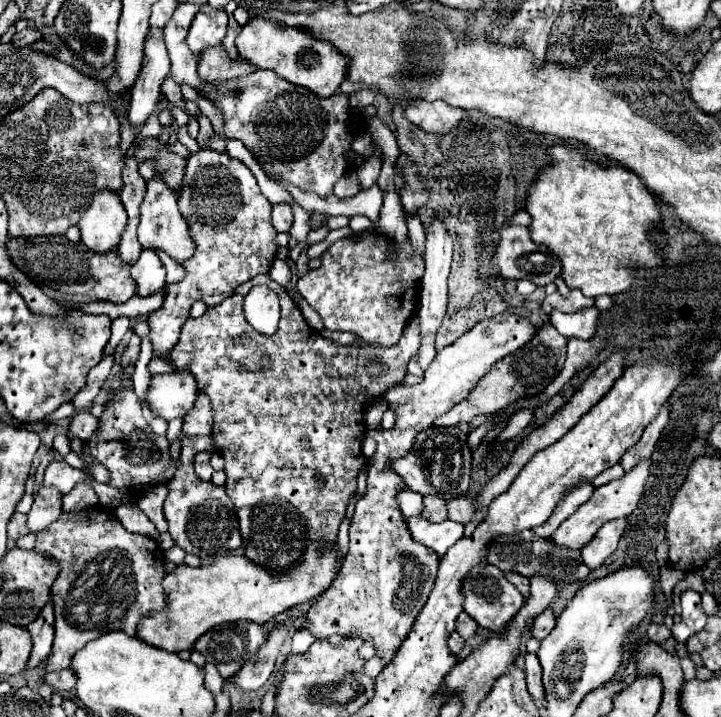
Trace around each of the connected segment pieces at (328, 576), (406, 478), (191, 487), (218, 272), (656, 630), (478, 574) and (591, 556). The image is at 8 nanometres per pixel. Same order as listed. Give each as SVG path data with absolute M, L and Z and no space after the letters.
M307 542L303 560L295 562L291 570L271 572L255 566L255 562L247 562L245 556L223 556L209 566L177 566L173 572L165 576L165 592L167 592L167 608L161 612L153 612L139 622L137 636L167 652L191 650L195 640L205 634L209 628L217 624L249 620L255 624L265 624L277 614L301 604L315 600L323 590L331 586L341 570L339 562L341 548L339 544L325 542Z
M431 426L417 434L411 454L391 462L391 470L419 494L433 494L443 500L457 498L471 484L471 450L467 446L467 434L457 426Z
M207 436L187 438L183 442L183 452L179 458L181 466L175 472L175 476L167 482L169 494L163 504L163 514L169 524L169 534L179 548L183 548L187 554L207 558L239 548L241 534L239 534L239 520L231 506L231 498L225 494L225 486L215 486L213 482L199 480L193 470L193 456L199 450L199 442L207 442Z
M199 150L197 154L191 154L185 166L183 182L179 188L179 198L177 198L179 212L189 224L189 234L191 240L195 242L195 254L187 260L181 262L185 268L185 276L177 284L165 284L165 300L159 310L149 314L149 338L153 344L155 356L167 354L179 340L181 326L189 318L189 308L193 302L202 300L208 307L219 305L225 298L235 294L235 288L241 286L243 282L251 280L257 274L269 272L273 260L275 260L275 228L271 224L271 204L269 200L261 194L259 184L251 170L237 158L231 158L227 152L215 152L215 150Z
M651 622L649 624L649 628L647 628L647 638L651 638L653 642L663 642L663 640L667 640L667 638L671 638L671 630L665 626L665 624L655 624L655 622Z
M479 564L473 566L471 572L463 580L463 610L469 614L479 626L491 630L491 632L501 632L505 624L515 616L515 610L519 610L525 604L525 598L519 594L519 590L503 576L503 572L491 564Z
M625 518L621 520L611 520L607 522L597 534L595 538L581 550L581 560L593 570L597 566L603 564L603 560L615 552L617 544L619 544L619 538L625 530Z

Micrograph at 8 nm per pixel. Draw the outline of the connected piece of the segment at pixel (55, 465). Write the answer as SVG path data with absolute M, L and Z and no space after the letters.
M53 460L45 468L43 486L55 486L55 488L59 488L61 494L71 492L73 486L77 486L79 482L87 482L89 484L91 480L89 480L89 476L83 470L71 468L65 460Z

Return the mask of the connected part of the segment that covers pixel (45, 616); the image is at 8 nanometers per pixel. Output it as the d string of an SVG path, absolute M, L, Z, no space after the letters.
M49 600L47 606L43 606L43 610L39 612L39 618L35 618L35 622L31 622L31 626L27 626L27 630L33 636L33 650L27 662L27 668L35 668L41 664L41 660L45 660L51 652L53 646L53 602Z

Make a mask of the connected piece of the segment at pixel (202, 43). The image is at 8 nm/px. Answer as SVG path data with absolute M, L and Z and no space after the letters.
M203 4L199 14L193 18L189 34L187 34L187 46L191 52L199 58L201 52L209 46L219 46L227 32L227 14L225 10L215 10L209 4Z

